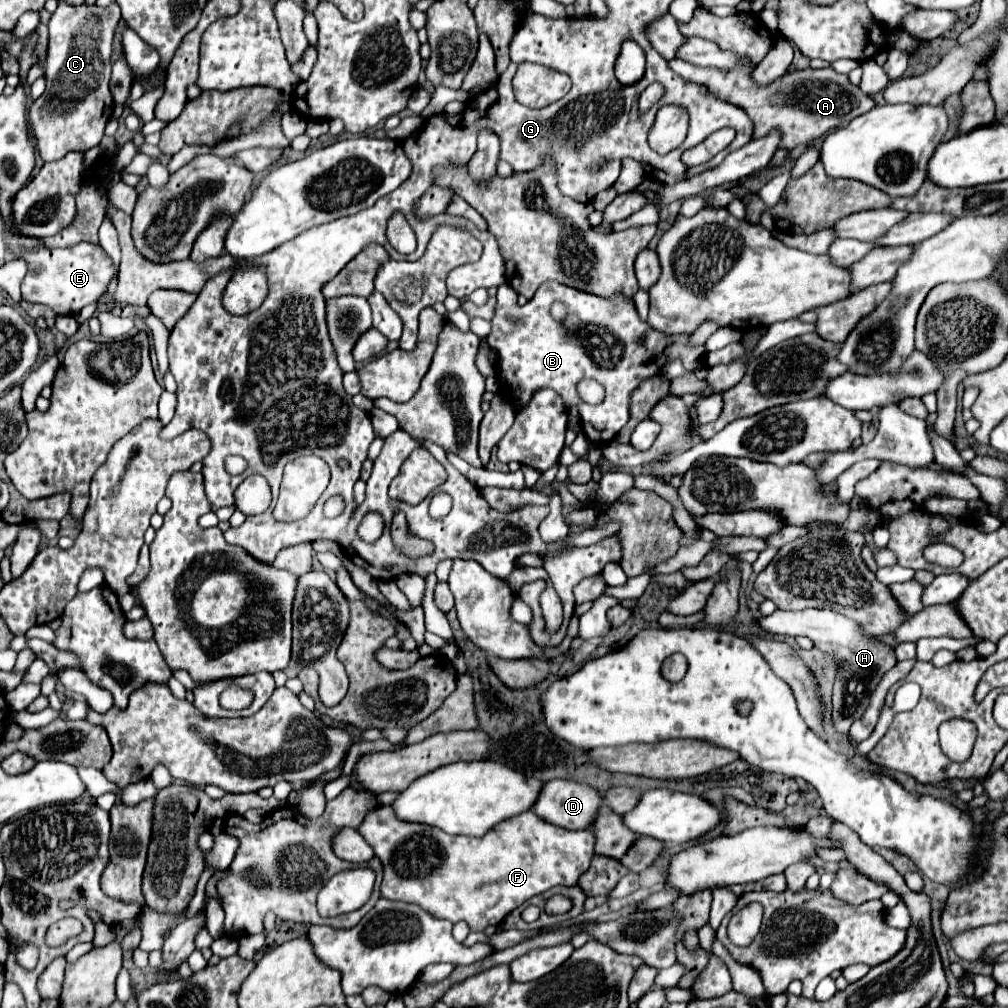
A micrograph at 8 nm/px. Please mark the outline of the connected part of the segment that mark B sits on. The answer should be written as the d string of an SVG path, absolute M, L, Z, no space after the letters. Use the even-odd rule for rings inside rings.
M548 281L540 285L536 295L524 307L516 305L516 293L506 283L498 287L496 297L498 303L496 315L492 319L492 333L488 337L488 345L498 353L498 379L502 381L502 391L506 391L506 395L512 397L516 409L524 405L536 389L550 387L558 391L558 395L564 399L568 407L578 405L582 429L586 431L586 437L596 445L610 443L618 435L618 431L628 423L632 391L642 381L660 375L662 369L672 361L682 361L686 369L696 369L702 365L706 353L704 345L690 343L692 333L664 335L648 323L642 323L638 319L634 299L622 297L622 293L618 293L614 301L594 293L566 287L558 281ZM558 299L564 301L570 309L570 315L564 325L558 325L550 317L550 305ZM640 335L646 339L644 345L636 343ZM608 337L612 337L616 345L620 345L620 359L612 363L612 367L608 367ZM582 379L594 379L604 387L606 397L600 405L590 405L580 399L578 383Z

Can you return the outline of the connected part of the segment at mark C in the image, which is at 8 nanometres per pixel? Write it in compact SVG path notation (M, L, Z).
M58 3L48 27L46 93L28 109L28 125L36 139L36 149L44 163L56 161L70 151L84 151L100 145L104 127L112 117L112 95L108 89L112 73L112 37L120 21L116 3L100 7L96 3Z

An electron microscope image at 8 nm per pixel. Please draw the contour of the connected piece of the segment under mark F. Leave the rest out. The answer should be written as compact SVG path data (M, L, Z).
M386 805L370 809L358 827L358 833L384 863L384 881L380 887L382 897L422 905L422 909L434 913L438 919L448 919L452 923L466 921L470 931L484 931L490 925L500 925L510 911L554 885L576 885L578 877L590 867L596 843L592 831L566 831L544 821L536 813L522 813L510 821L502 821L502 825L496 825L484 837L466 837L448 835L432 825L402 821L396 817L394 809Z

